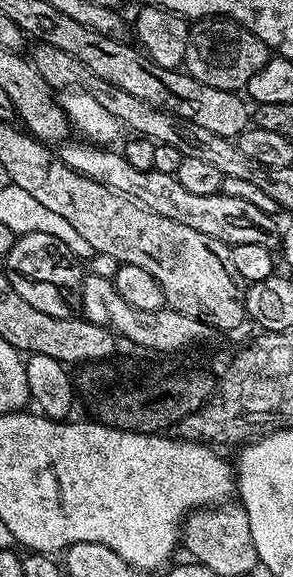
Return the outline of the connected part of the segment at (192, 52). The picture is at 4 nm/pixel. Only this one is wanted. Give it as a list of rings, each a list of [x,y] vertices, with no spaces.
[[[200,17],[190,27],[184,69],[202,85],[216,87],[220,91],[242,91],[248,79],[252,79],[252,75],[256,75],[256,71],[268,63],[270,56],[270,46],[252,35],[252,31],[248,31],[248,27],[235,18]]]

